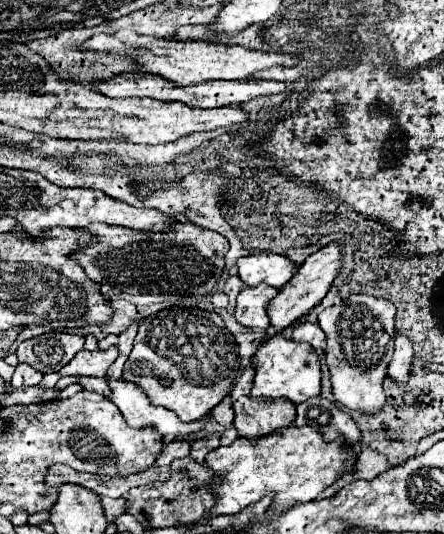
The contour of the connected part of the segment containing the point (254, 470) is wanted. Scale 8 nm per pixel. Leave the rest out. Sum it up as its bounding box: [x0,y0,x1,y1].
[205,426,357,518]

